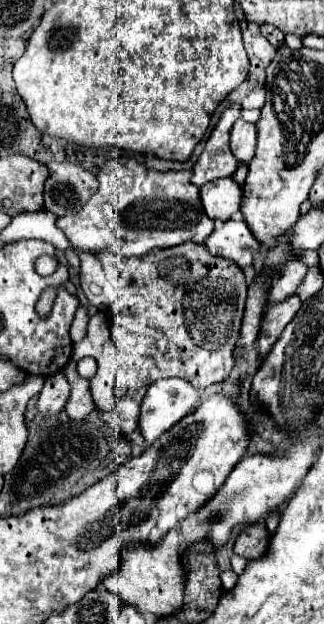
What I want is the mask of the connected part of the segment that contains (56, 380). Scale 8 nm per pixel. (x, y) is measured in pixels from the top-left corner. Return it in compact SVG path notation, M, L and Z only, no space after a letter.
M60 371L60 373L48 377L48 381L44 383L44 387L40 391L40 399L38 399L38 411L44 417L52 417L64 409L68 397L70 397L70 383L68 383L66 375Z

